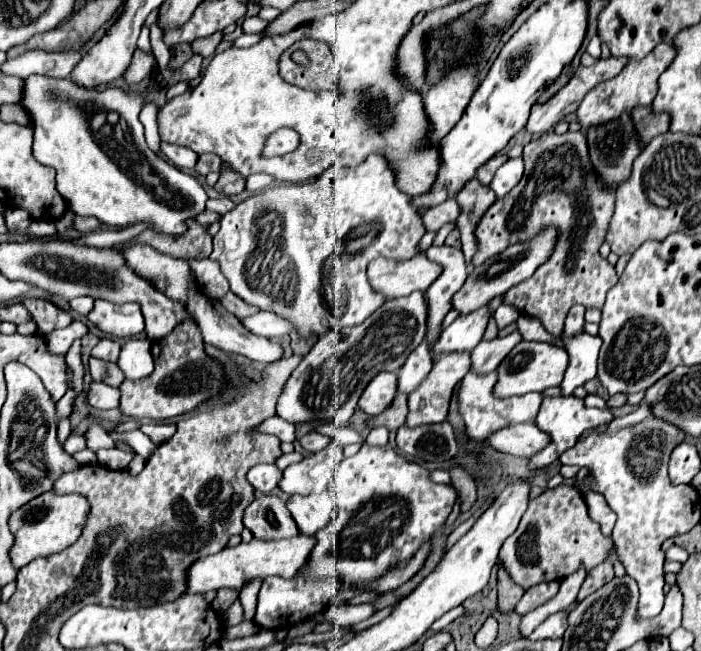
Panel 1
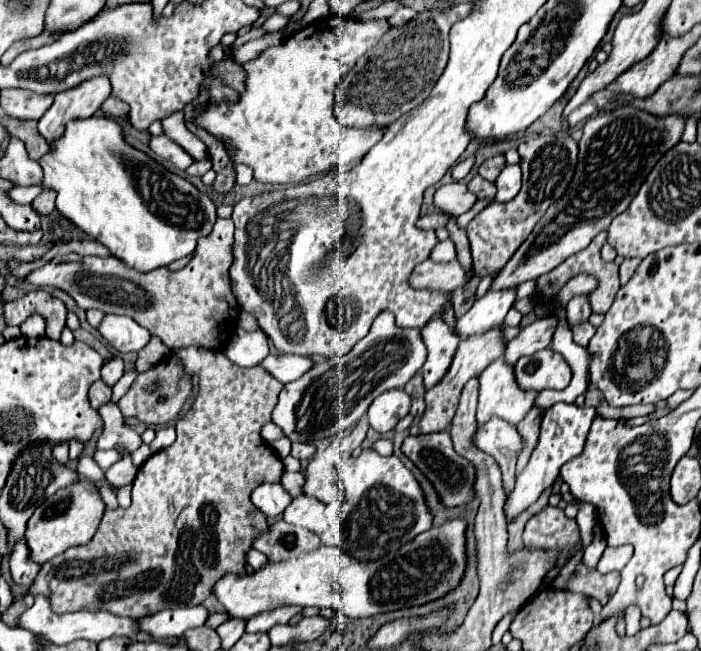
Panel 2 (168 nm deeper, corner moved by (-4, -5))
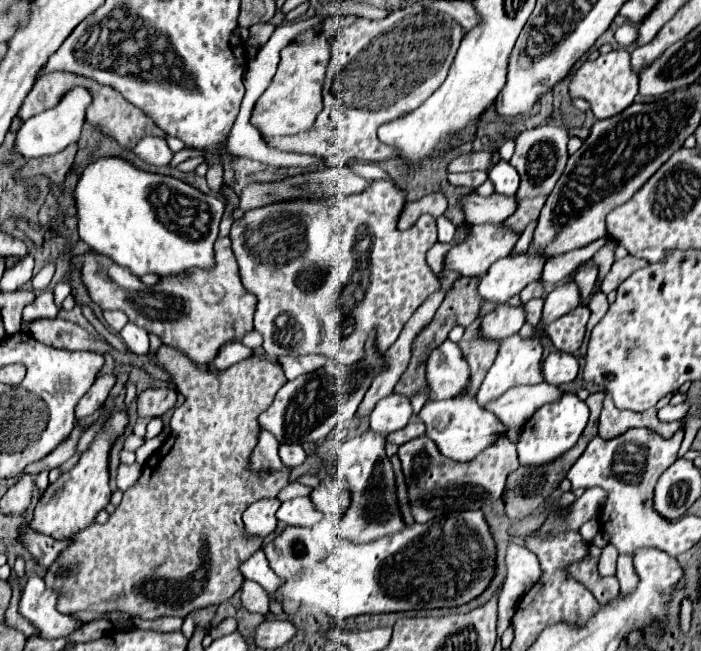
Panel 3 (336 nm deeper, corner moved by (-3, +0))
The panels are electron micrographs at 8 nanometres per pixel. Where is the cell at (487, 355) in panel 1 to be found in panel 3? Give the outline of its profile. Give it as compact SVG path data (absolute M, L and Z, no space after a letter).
M574 280L570 282L562 282L558 284L544 302L544 314L542 314L542 324L554 322L560 316L568 314L570 310L574 310L580 304L580 288Z

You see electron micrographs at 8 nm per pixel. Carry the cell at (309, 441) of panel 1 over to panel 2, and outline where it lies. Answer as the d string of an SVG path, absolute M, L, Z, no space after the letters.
M293 443L293 449L291 449L291 455L297 457L297 459L311 459L315 455L315 445L311 443Z

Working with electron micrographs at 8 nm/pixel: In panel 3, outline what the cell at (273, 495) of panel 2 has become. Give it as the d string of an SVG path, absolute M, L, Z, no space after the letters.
M276 498L270 500L258 500L254 502L242 516L244 530L248 536L256 538L266 538L276 530L276 510L280 508L280 502Z

